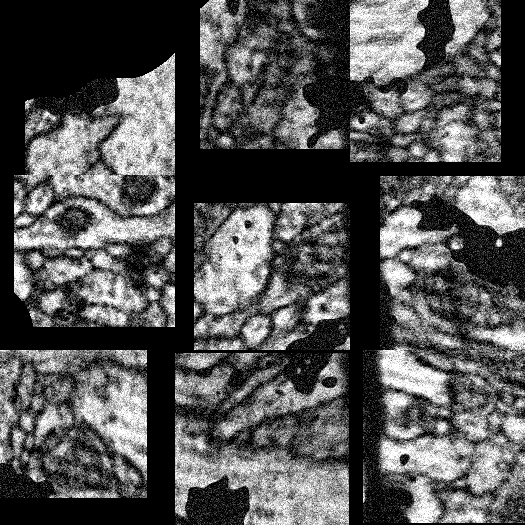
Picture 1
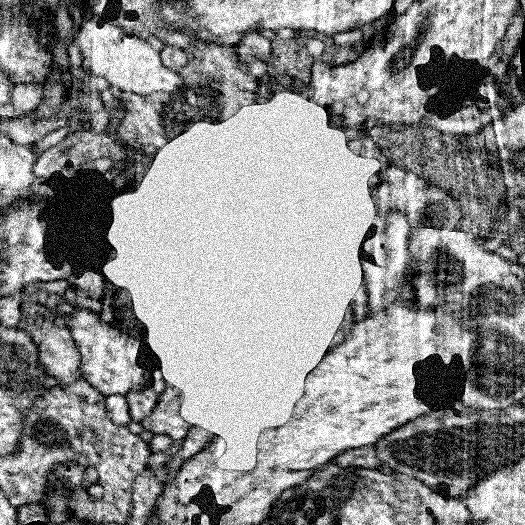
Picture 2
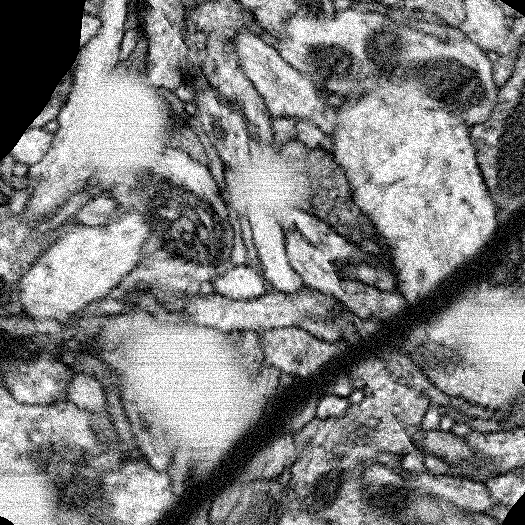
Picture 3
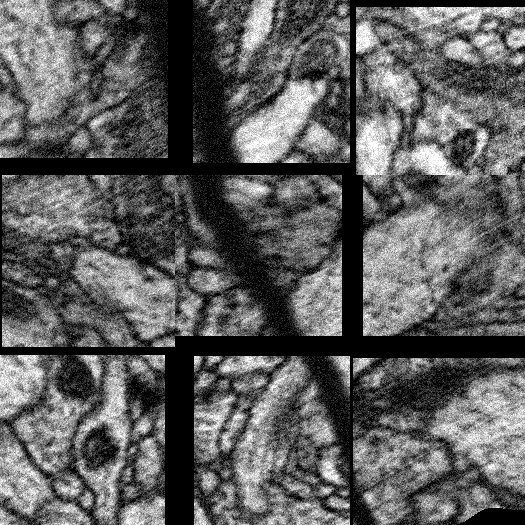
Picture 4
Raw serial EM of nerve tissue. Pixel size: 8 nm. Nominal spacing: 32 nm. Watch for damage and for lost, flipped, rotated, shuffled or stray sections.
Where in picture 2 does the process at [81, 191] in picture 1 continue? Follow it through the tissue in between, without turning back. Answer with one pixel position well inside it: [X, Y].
[71, 425]

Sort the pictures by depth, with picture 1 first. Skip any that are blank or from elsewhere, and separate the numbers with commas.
1, 4, 3, 2

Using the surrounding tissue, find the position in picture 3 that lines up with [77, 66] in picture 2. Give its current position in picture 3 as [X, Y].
[63, 329]

